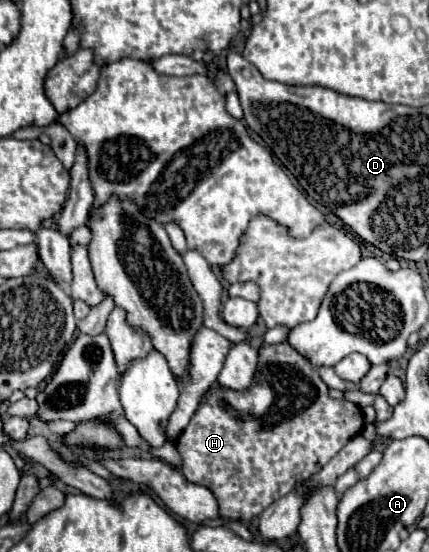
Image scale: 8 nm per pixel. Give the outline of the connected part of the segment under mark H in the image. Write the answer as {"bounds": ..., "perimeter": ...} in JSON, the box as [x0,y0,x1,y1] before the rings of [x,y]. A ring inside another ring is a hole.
{"bounds":[177,342,361,520],"perimeter":[[[281,342],[259,350],[255,384],[247,392],[235,392],[219,386],[211,388],[177,440],[181,472],[189,482],[205,486],[215,494],[221,518],[251,520],[273,500],[289,494],[297,480],[305,480],[319,472],[347,444],[349,438],[361,432],[361,428],[361,408],[345,398],[331,398],[325,382],[319,378],[309,360],[299,356],[287,342]]]}

